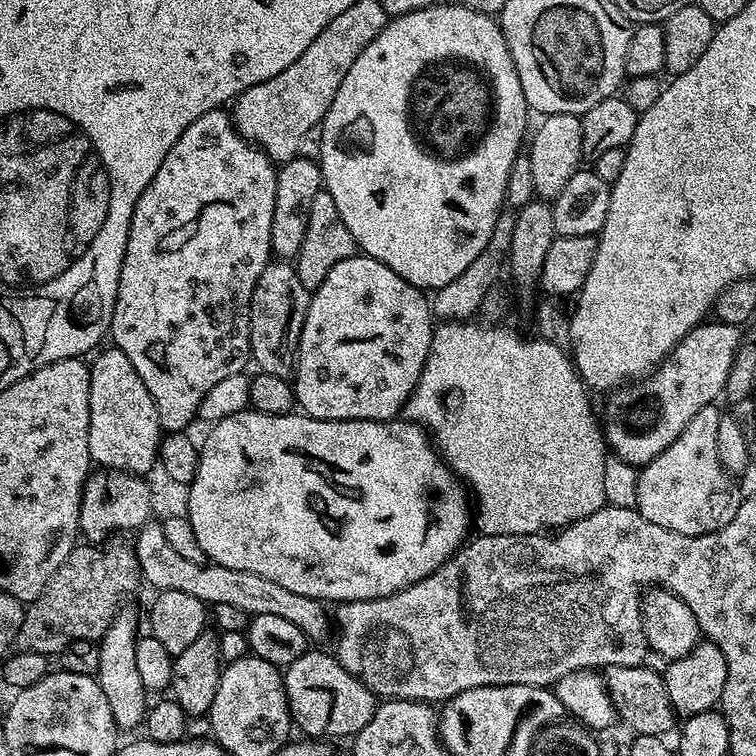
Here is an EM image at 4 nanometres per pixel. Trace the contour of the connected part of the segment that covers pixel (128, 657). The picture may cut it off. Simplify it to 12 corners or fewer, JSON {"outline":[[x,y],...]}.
{"outline":[[116,613],[98,642],[96,680],[117,729],[150,707],[134,650],[136,616]]}

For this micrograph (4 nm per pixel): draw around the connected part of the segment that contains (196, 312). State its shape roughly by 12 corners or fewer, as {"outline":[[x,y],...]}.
{"outline":[[215,108],[134,206],[110,340],[165,433],[249,367],[277,165]]}

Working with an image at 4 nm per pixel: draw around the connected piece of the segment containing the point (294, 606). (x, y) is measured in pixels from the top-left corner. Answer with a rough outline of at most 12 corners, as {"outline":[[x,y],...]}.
{"outline":[[159,523],[134,541],[145,581],[205,606],[275,614],[316,642],[330,632],[319,600],[262,574],[195,565]]}

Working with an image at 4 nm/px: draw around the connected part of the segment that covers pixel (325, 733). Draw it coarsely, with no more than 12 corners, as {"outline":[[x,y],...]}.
{"outline":[[331,651],[283,669],[305,737],[355,737],[376,695]]}

